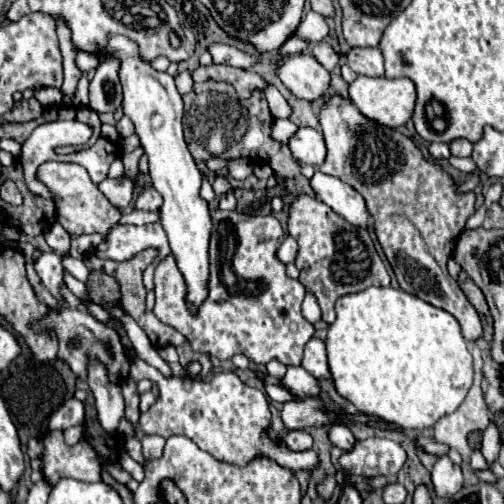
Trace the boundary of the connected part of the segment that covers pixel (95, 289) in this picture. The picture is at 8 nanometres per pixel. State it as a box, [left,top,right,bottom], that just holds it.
[88,272,120,304]

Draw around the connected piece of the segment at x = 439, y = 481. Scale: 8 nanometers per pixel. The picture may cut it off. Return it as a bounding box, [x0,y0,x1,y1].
[432,456,462,496]

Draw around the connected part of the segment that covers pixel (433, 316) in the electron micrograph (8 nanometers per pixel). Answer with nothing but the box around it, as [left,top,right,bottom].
[326,286,474,430]

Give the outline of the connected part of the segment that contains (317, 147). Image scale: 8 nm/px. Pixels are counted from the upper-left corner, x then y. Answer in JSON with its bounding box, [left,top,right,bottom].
[288,128,326,166]

